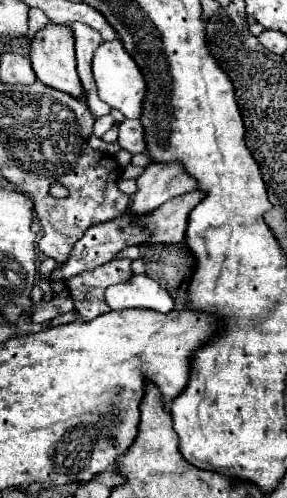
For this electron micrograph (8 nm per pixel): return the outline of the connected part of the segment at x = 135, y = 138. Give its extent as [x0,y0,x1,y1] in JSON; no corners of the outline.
[119,119,145,153]

